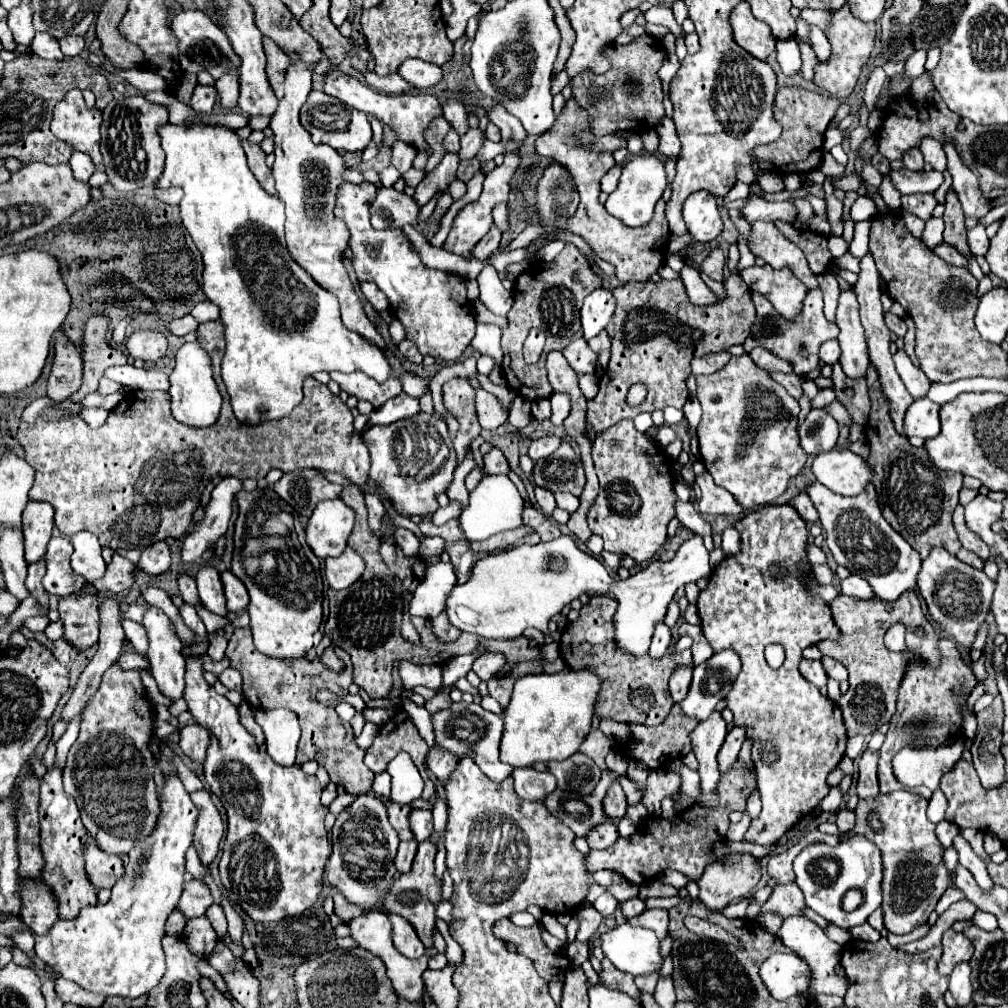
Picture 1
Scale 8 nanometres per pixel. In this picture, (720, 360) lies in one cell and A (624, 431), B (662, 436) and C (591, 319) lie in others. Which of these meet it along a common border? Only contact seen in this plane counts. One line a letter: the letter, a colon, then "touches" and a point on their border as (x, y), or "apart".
A: apart
B: apart
C: apart

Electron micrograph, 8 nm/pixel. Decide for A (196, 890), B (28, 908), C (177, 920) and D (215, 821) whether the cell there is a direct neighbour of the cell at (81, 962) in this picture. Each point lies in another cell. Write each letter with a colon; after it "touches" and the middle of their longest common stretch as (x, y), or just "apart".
A: touches (181, 894)
B: touches (48, 930)
C: touches (167, 919)
D: touches (197, 816)

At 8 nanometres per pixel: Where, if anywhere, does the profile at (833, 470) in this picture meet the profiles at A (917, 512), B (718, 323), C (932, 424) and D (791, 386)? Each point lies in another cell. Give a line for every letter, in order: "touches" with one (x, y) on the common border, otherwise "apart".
A: touches (869, 468)
B: apart
C: apart
D: apart

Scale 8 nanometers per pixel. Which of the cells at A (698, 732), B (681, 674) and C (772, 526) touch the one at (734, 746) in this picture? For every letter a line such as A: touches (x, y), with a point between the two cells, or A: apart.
A: touches (717, 753)
B: apart
C: touches (744, 729)

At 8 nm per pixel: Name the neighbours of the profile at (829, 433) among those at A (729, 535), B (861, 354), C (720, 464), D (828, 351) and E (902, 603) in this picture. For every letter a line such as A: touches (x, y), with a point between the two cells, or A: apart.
A: apart
B: apart
C: touches (801, 445)
D: apart
E: apart

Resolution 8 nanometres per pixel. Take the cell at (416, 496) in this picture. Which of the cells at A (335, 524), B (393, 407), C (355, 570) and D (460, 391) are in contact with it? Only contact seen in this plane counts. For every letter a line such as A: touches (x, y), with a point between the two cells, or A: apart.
A: apart
B: touches (394, 421)
C: apart
D: touches (454, 451)

